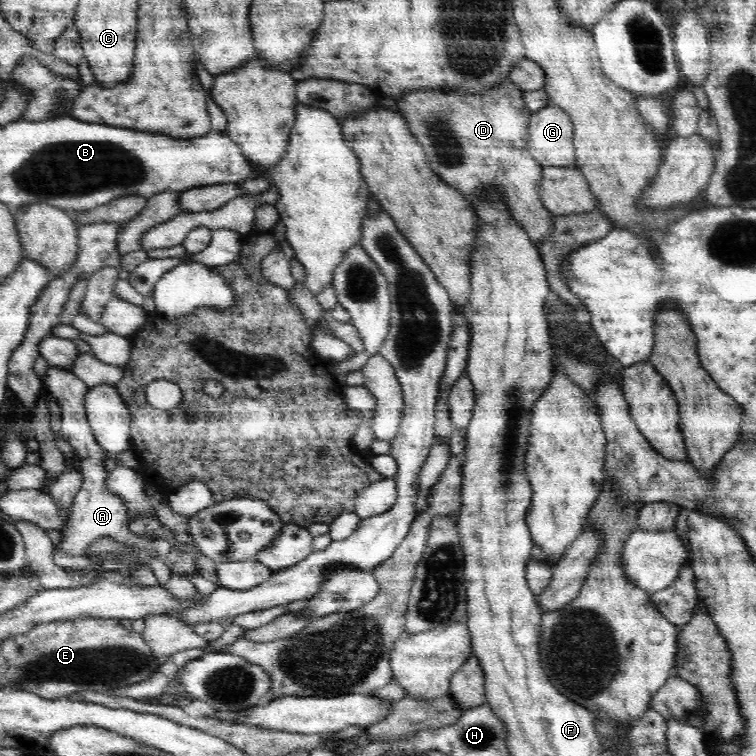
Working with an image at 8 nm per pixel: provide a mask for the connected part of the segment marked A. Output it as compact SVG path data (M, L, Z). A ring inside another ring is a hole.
M49 367L42 379L46 390L60 405L60 411L62 411L60 435L71 444L74 452L78 453L78 457L80 457L79 471L83 480L74 502L68 509L69 515L61 532L62 538L56 546L49 546L49 548L61 550L61 552L70 556L85 556L88 546L92 546L96 540L102 537L112 537L118 543L132 543L138 545L140 549L150 551L150 553L158 553L158 556L154 556L154 560L149 564L158 583L165 585L172 576L172 572L165 562L167 554L171 550L171 544L160 539L147 540L132 533L127 522L125 502L105 488L105 480L113 464L106 456L106 451L98 446L88 423L85 396L89 391L89 386L74 373L66 371L62 367Z

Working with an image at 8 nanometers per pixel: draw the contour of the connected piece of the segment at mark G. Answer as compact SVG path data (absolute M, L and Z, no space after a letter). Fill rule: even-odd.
M549 104L530 117L527 144L530 153L542 167L575 167L574 129L570 115Z

